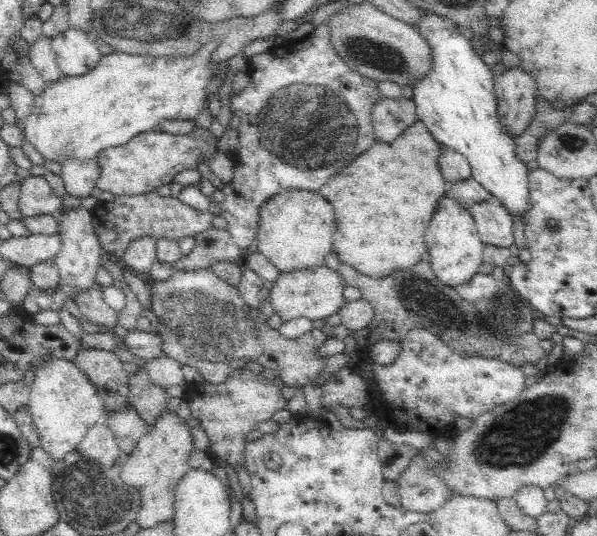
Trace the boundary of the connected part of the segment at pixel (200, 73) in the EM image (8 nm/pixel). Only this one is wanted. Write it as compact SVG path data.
M217 42L204 43L194 55L168 55L168 57L152 57L151 55L130 55L124 52L116 52L106 49L102 55L102 59L98 61L98 67L84 73L84 75L76 75L76 77L62 76L53 82L45 82L44 91L35 97L33 107L31 112L20 124L23 128L23 133L25 134L25 140L31 143L43 159L48 159L48 161L54 161L58 164L66 162L66 159L73 157L74 159L79 159L80 162L89 161L88 159L95 159L101 151L106 148L118 147L118 145L124 145L127 141L130 141L132 137L140 135L140 133L146 133L148 131L157 130L158 123L166 119L174 120L194 120L198 116L200 111L207 107L206 98L206 86L210 79L214 79L218 75L218 65L221 63L216 63L216 65L211 65L211 55L213 49L217 46Z

